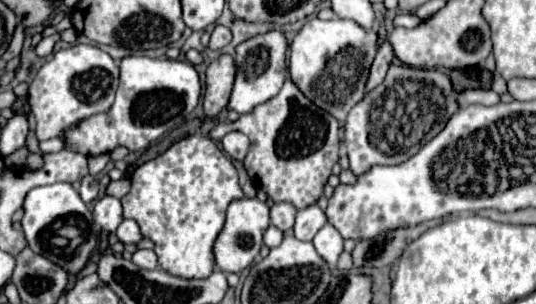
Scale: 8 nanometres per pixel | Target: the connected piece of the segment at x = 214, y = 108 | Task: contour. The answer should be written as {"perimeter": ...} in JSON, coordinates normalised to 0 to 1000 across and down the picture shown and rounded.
{"perimeter":[[[410,181],[384,227],[384,306],[381,372],[399,391],[418,352],[425,352],[440,253],[440,201],[433,181]]]}

